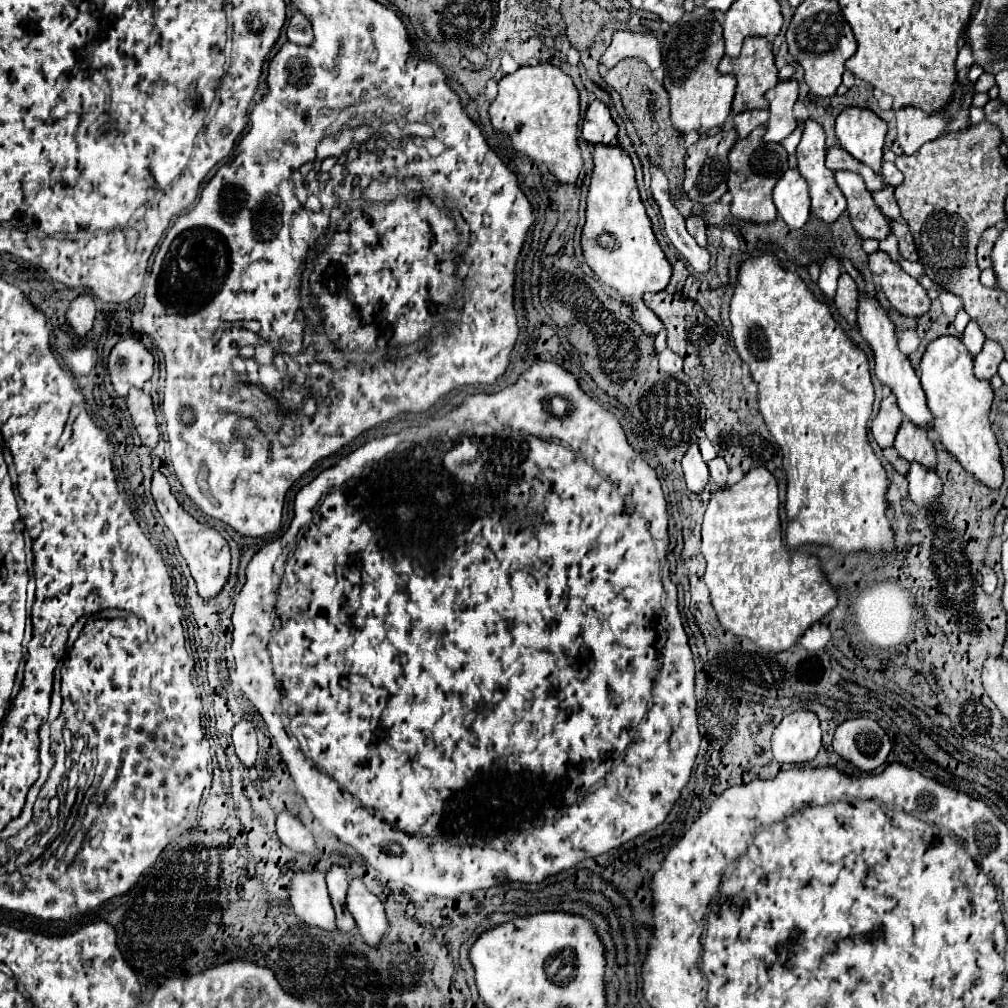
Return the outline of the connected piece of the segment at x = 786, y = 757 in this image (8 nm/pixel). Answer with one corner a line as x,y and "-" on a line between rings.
795,711
787,715
771,737
773,759
779,763
805,763
821,749
819,719
811,711

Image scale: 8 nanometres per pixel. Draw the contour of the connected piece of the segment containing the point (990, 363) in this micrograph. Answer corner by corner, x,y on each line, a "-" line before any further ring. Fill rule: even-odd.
987,339
983,345
983,351
979,353
979,357
975,357
975,377
977,379
991,379
997,373
999,363
1003,361
1003,349
997,341

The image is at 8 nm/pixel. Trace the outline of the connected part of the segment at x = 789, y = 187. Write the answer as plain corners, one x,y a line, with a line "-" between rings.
787,169
773,189
773,203
789,229
801,229
809,217
809,191
797,169

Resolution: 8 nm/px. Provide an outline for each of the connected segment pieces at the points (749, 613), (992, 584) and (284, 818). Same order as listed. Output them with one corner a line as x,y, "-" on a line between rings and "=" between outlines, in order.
753,467
739,483
727,487
727,489
719,489
717,493
713,493
709,505
707,505
707,511
705,511
705,517
703,517
703,543
701,543
701,553
707,561
707,571
705,571
705,583
709,587
709,593
711,593
711,605
719,617
719,623
723,629
731,631
733,635
737,637
749,637
755,645
759,645
761,649
769,649
769,651
785,651
789,649
813,623
821,621
835,605
837,605
837,593
833,591
833,587
827,583
821,567
819,567
819,561
811,555
805,555
805,553
799,553
795,549
785,549
783,543
781,543
781,523
779,523
779,499
777,499
777,481
775,477
765,469
765,467
=
985,565
981,569
981,577
983,577
983,591
985,593
993,593
995,587
997,587
997,575
995,575
995,571
=
283,811
277,817
277,835
283,845
287,845
291,851
297,853
313,853
315,851
315,841
309,829
291,813

